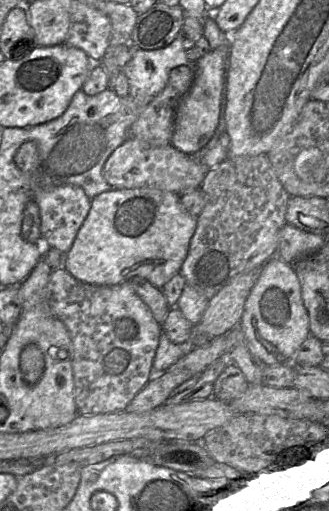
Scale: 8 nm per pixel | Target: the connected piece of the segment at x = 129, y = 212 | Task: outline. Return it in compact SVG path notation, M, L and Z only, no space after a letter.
M149 187L111 190L97 195L96 197L92 198L88 215L80 227L71 249L65 254L65 269L73 277L87 284L98 286L115 286L123 282L128 282L134 277L141 277L150 282L153 286L162 290L165 284L180 272L187 257L190 241L195 233L197 225L197 218L191 216L184 209L180 200L181 195Z

